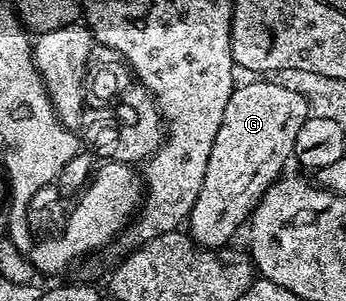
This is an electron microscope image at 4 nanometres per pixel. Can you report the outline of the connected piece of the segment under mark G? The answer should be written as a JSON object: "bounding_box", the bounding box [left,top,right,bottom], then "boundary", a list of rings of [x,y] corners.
{"bounding_box":[187,78,311,250],"boundary":[[[257,78],[254,84],[241,84],[238,83],[234,87],[231,98],[227,98],[227,110],[223,110],[223,122],[219,122],[219,131],[215,134],[215,143],[211,146],[211,158],[207,158],[207,174],[203,174],[203,186],[199,190],[199,198],[195,198],[193,209],[189,212],[189,219],[187,221],[187,235],[199,248],[212,248],[214,250],[221,250],[226,247],[225,243],[236,234],[237,231],[242,231],[243,225],[248,221],[249,213],[253,211],[257,201],[260,199],[265,189],[278,179],[282,173],[281,167],[285,162],[289,162],[293,154],[293,147],[295,146],[295,134],[299,134],[299,126],[310,115],[311,108],[308,103],[300,104],[287,89],[281,84],[268,84],[268,79]]]}

